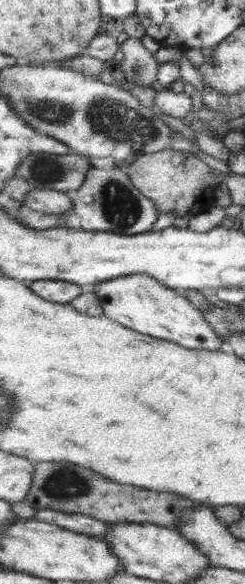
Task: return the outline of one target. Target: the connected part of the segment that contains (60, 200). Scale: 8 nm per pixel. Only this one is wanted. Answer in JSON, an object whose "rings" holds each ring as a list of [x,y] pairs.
{"rings":[[[32,189],[22,206],[48,214],[66,215],[74,210],[70,193],[57,190]]]}

